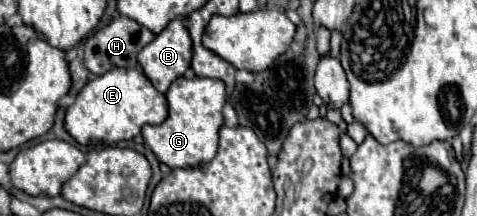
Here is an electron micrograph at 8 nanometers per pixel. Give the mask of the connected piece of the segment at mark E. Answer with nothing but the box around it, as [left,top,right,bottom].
[64,67,168,145]

